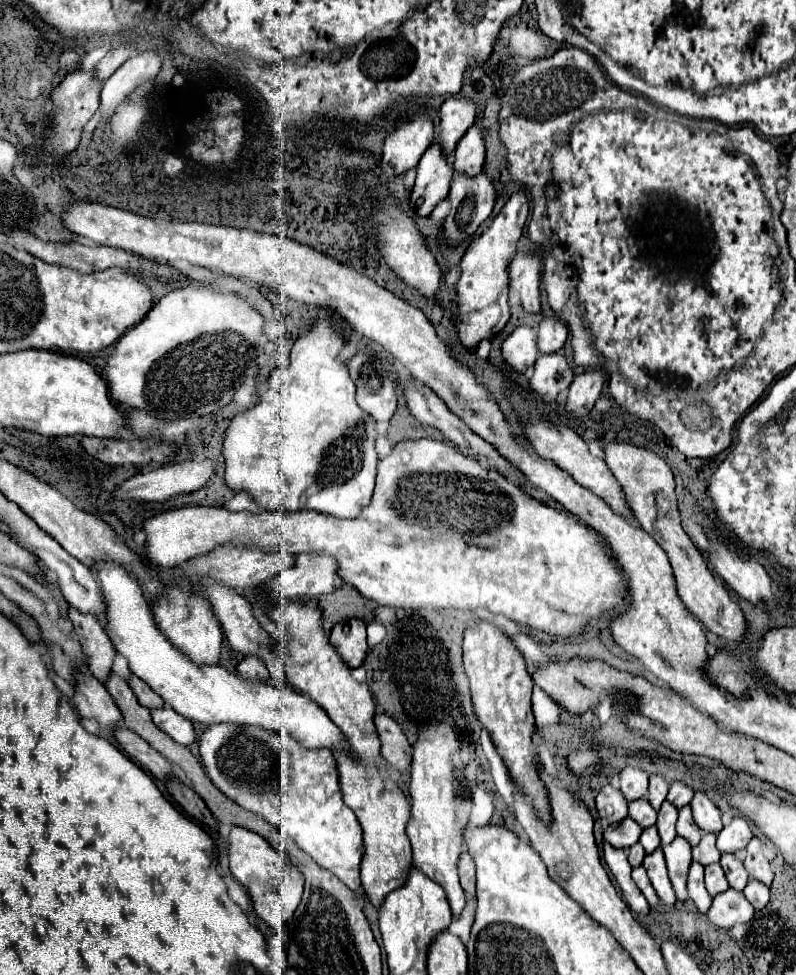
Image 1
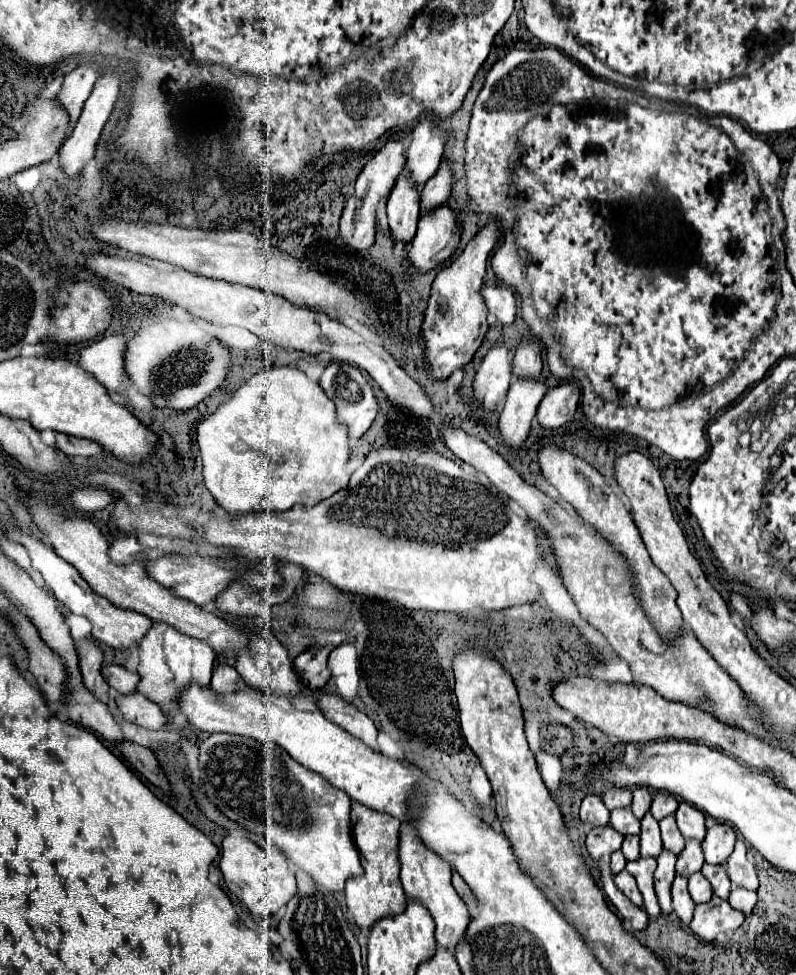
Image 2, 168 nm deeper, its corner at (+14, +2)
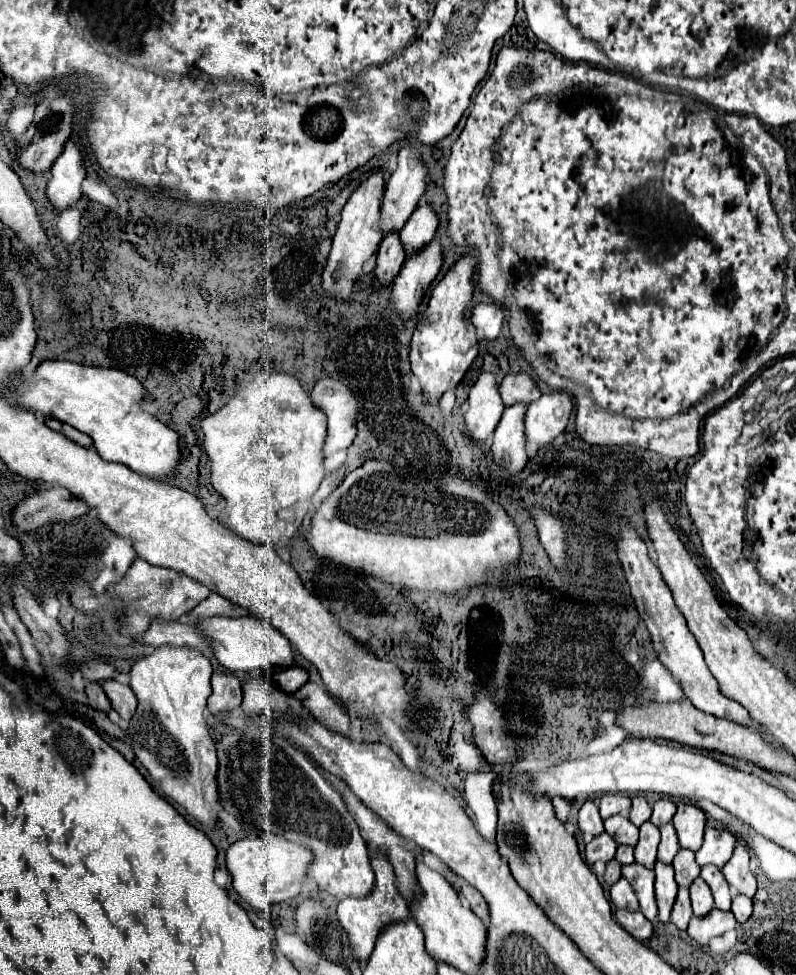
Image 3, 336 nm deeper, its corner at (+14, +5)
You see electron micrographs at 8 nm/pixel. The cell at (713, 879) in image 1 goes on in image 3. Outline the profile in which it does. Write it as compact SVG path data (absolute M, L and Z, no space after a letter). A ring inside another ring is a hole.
M697 878L691 884L691 904L693 904L693 914L695 916L705 916L713 908L713 896L709 886L705 884L703 878Z

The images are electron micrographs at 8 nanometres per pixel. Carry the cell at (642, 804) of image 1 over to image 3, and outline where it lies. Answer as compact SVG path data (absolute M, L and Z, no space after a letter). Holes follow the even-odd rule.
M615 814L605 820L605 832L615 838L617 844L629 844L635 846L639 840L639 828L625 816L625 814Z

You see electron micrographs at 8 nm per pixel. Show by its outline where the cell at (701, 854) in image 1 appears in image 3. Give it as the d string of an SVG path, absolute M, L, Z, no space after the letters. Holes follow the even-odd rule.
M681 848L673 860L675 868L675 880L679 886L691 886L691 882L699 876L699 864L695 862L695 852Z

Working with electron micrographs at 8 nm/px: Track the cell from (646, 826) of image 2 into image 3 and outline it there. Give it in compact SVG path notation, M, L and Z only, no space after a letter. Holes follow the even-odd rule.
M645 822L641 826L641 836L635 846L635 860L647 868L653 868L657 860L657 846L659 846L659 828L653 822Z

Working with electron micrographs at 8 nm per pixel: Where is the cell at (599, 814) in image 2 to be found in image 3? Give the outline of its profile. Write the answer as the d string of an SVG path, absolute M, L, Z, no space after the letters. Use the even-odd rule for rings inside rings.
M587 800L581 810L579 810L579 818L577 818L579 830L587 836L595 836L603 832L603 818L599 814L599 808L593 800Z

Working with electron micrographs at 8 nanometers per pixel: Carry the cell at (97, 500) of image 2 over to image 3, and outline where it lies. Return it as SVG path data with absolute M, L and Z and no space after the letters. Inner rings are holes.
M55 486L25 498L13 512L13 524L21 530L35 530L49 522L71 520L89 512L89 506L75 498L69 490Z

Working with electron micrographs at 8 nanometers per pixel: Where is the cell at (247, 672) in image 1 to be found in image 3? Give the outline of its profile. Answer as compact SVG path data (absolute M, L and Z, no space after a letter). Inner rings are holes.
M215 672L211 676L213 694L209 696L207 708L211 714L221 714L241 706L241 680L231 672Z

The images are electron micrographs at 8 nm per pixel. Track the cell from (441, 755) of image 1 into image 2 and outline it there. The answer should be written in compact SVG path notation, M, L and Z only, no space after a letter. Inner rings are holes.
M407 825L405 831L399 837L399 863L401 863L401 883L405 889L405 895L409 899L417 899L417 889L421 889L419 903L431 913L437 929L435 929L435 941L439 947L455 951L457 943L463 939L465 929L471 921L467 905L461 901L461 897L455 893L451 885L451 867L435 855L431 849L427 849L421 839L417 837L413 825Z

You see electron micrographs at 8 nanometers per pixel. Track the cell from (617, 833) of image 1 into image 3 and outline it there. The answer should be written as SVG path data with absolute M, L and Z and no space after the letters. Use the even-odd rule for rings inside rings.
M603 832L603 834L595 836L591 842L587 842L587 846L585 846L585 860L589 864L595 864L597 860L609 862L609 860L613 860L615 850L617 850L617 842L613 842L613 838L609 838L609 834Z

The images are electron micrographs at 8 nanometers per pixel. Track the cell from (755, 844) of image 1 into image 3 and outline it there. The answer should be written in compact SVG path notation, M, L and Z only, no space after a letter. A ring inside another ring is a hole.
M737 844L735 846L735 852L731 856L731 860L723 866L723 876L727 878L729 886L735 890L735 892L741 892L745 896L755 896L755 890L757 890L757 882L755 882L755 876L749 868L749 852L743 844Z

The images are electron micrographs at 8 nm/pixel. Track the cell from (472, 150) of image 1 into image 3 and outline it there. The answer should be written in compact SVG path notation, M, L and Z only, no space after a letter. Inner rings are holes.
M421 202L411 214L411 220L407 220L405 228L401 228L399 232L401 242L405 242L407 254L423 248L435 236L437 224L439 224L439 218L433 206L429 202Z

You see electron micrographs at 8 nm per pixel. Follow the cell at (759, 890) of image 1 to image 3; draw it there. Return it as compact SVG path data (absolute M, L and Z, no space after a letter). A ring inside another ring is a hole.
M737 894L737 896L733 898L731 912L735 914L737 922L745 922L745 920L751 916L751 912L753 912L753 900L747 898L747 896L743 896L743 894Z

